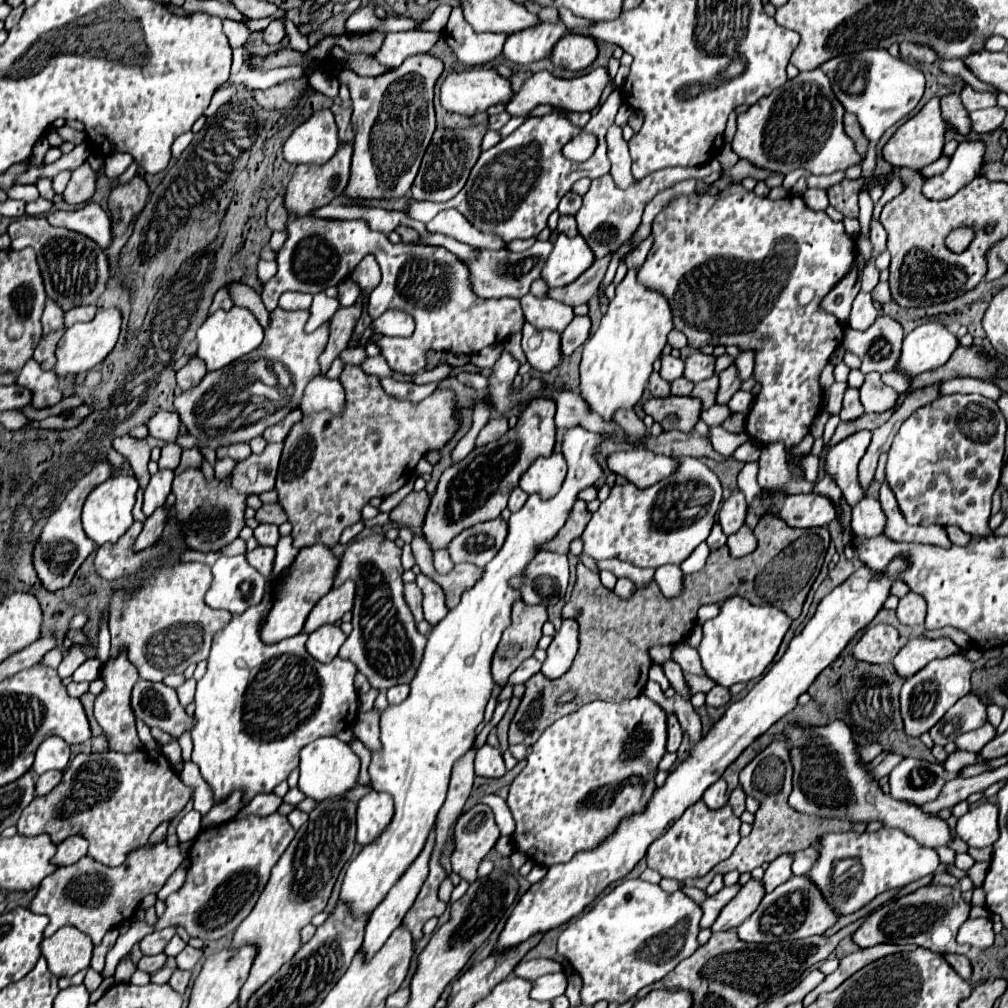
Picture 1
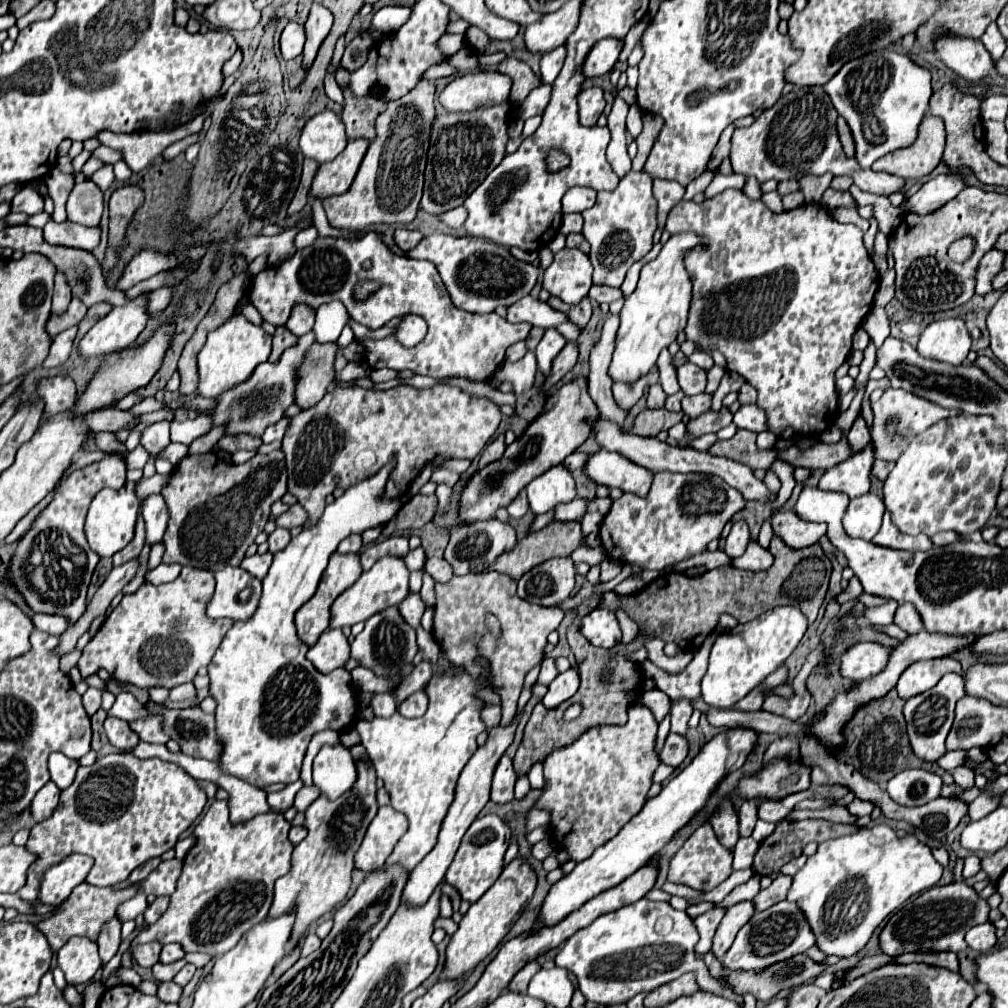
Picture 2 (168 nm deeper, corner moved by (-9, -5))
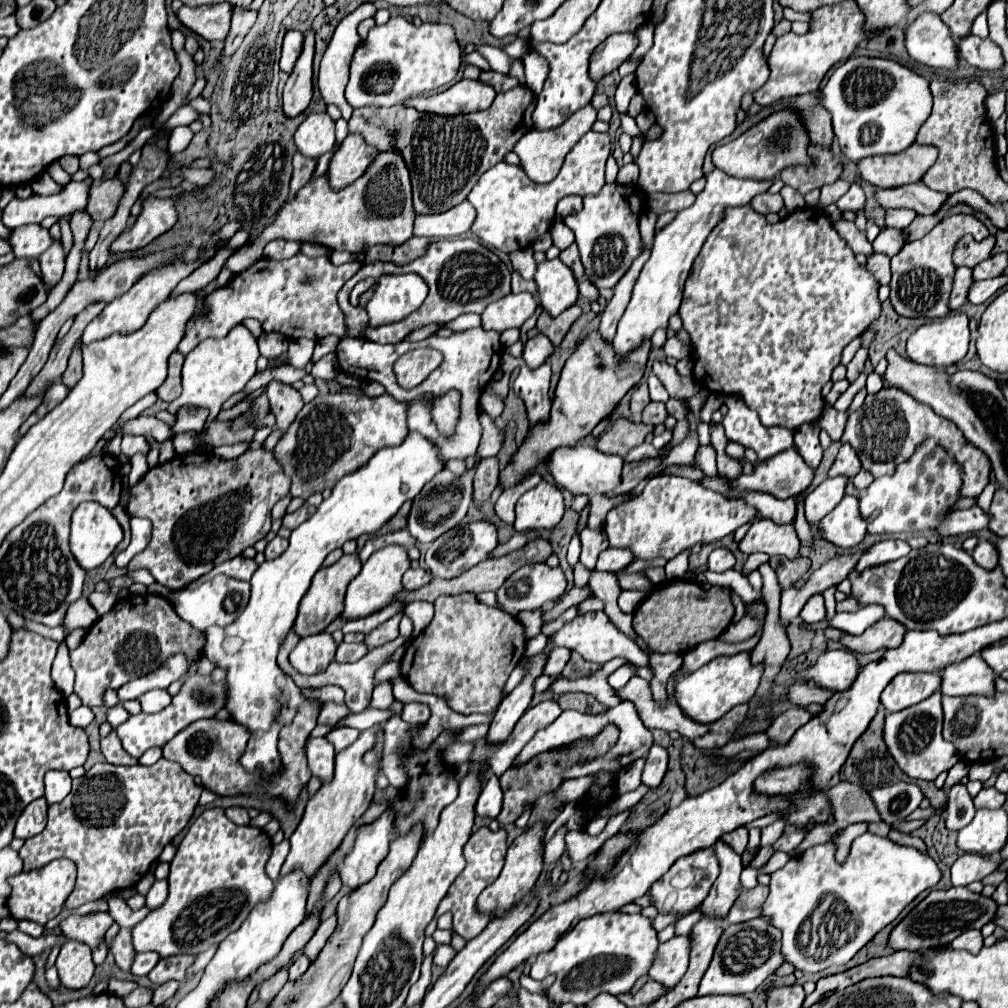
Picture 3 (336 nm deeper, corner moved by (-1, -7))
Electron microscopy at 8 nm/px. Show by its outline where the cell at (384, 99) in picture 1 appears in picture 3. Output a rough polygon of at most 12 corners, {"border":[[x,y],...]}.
{"border":[[398,152],[366,176],[286,200],[224,268],[262,258],[270,240],[364,252],[412,238],[412,188]]}

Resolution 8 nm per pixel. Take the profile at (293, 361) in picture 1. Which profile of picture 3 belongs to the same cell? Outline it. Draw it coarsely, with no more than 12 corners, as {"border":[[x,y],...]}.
{"border":[[314,340],[290,342],[288,360],[294,368],[304,368],[314,350]]}

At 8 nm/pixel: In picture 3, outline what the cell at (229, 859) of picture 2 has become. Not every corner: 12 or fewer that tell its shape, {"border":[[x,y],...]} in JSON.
{"border":[[204,810],[134,950],[200,954],[274,890],[264,830]]}

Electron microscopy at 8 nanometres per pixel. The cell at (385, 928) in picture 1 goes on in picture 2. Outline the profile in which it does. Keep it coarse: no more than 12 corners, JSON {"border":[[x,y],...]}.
{"border":[[516,720],[494,728],[464,766],[426,862],[410,872],[400,904],[434,894],[472,820],[490,800],[492,772]]}

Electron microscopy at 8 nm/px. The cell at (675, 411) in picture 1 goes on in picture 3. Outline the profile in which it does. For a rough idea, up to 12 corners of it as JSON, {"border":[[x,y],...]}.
{"border":[[616,418],[596,448],[626,456],[642,444],[652,426]]}

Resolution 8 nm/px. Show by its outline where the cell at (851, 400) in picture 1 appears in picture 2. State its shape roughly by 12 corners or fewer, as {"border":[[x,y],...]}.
{"border":[[862,416],[846,436],[852,436],[852,452],[868,444],[870,432]]}

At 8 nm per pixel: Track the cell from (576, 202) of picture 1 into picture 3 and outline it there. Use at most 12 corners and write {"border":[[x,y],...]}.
{"border":[[556,220],[550,232],[560,250],[574,242],[574,234]]}

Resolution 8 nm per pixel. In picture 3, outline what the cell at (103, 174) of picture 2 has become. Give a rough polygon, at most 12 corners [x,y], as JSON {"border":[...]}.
{"border":[[90,178],[54,196],[14,197],[6,228],[40,224],[86,206]]}

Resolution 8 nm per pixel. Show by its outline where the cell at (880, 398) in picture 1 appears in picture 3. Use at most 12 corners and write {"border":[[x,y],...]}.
{"border":[[900,388],[850,414],[850,444],[874,478],[894,474],[926,438],[962,468],[978,498],[992,466],[952,420]]}

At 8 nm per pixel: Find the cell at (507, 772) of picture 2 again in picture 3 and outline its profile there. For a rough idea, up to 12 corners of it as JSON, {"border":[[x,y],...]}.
{"border":[[492,774],[476,802],[476,814],[496,818],[500,780]]}

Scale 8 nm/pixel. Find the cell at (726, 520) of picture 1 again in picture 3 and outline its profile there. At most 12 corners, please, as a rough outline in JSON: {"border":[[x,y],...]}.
{"border":[[726,548],[710,554],[706,568],[726,572],[734,568],[734,554]]}

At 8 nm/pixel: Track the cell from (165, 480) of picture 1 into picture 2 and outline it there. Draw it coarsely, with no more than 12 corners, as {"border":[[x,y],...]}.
{"border":[[150,494],[140,514],[146,544],[160,542],[170,516],[162,494]]}

